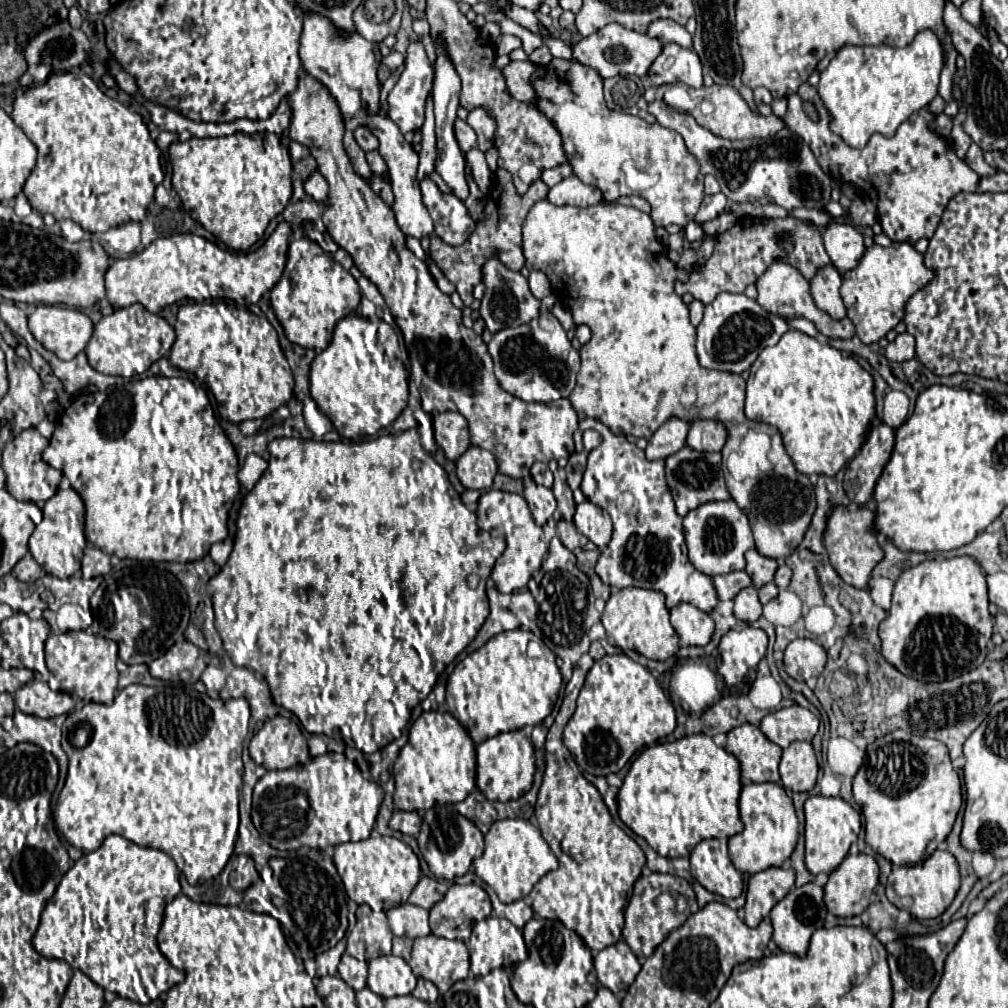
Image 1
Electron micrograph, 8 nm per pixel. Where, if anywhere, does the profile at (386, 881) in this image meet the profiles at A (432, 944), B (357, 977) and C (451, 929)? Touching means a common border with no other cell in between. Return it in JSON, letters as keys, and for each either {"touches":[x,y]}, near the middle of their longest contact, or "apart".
{"A":"apart","B":"apart","C":"apart"}

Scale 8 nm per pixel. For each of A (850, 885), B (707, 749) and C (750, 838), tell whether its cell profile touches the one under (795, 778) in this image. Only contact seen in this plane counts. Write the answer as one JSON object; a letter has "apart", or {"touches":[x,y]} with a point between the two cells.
{"A":"apart","B":"apart","C":{"touches":[784,789]}}

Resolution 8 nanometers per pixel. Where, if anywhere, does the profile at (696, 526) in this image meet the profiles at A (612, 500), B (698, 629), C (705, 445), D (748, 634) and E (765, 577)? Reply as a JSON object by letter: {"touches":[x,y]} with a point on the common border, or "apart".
{"A":{"touches":[687,552]},"B":"apart","C":"apart","D":"apart","E":{"touches":[744,556]}}

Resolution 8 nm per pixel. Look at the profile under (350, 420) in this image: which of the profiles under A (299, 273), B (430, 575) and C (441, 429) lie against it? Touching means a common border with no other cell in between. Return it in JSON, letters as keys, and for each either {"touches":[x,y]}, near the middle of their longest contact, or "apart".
{"A":{"touches":[333,330]},"B":{"touches":[357,439]},"C":"apart"}

